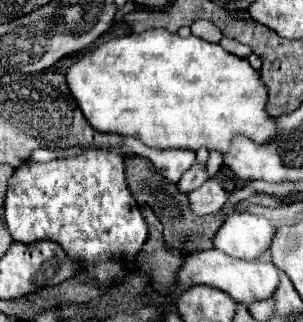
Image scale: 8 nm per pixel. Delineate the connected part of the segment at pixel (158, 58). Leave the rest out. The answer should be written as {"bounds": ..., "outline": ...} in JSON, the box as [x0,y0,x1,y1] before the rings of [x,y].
{"bounds":[64,28,276,154],"outline":[[[164,28],[118,36],[78,58],[70,68],[66,68],[64,78],[78,108],[94,130],[134,136],[150,148],[198,150],[204,146],[224,154],[230,140],[238,134],[244,134],[258,144],[272,140],[276,134],[274,120],[264,110],[266,88],[260,74],[252,70],[246,58],[238,58],[226,52],[220,44],[210,44],[196,36],[180,38]]]}

